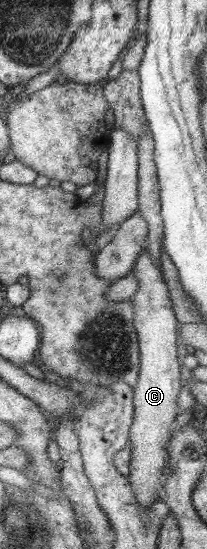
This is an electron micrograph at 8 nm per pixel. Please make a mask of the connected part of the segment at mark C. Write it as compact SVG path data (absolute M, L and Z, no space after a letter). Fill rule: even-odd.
M147 251L137 257L129 274L137 280L137 291L130 296L135 320L133 322L137 338L140 338L140 377L132 387L135 417L131 424L131 460L129 460L129 480L135 489L140 506L148 508L157 502L157 492L161 488L159 476L167 461L171 424L175 420L175 398L179 392L179 364L177 364L177 330L167 288L163 284L161 272L152 262Z

